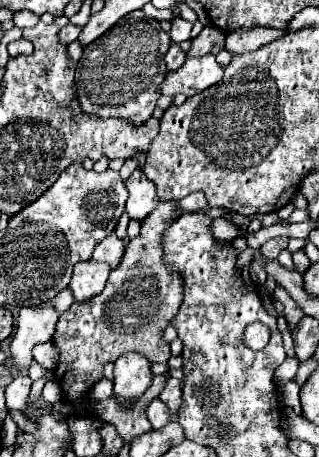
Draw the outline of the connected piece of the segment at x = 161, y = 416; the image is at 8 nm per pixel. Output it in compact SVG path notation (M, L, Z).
M154 399L148 405L146 415L148 415L148 421L152 423L152 429L162 429L170 421L170 411L168 411L168 407L160 399Z

